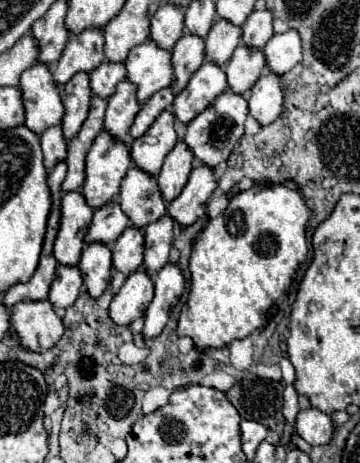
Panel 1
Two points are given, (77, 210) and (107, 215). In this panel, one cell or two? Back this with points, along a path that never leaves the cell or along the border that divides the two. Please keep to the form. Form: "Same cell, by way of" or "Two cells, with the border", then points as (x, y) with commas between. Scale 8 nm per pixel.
Two cells, with the border (85, 245), (85, 235), (88, 231), (88, 228), (90, 227), (90, 222), (92, 221), (94, 211)

